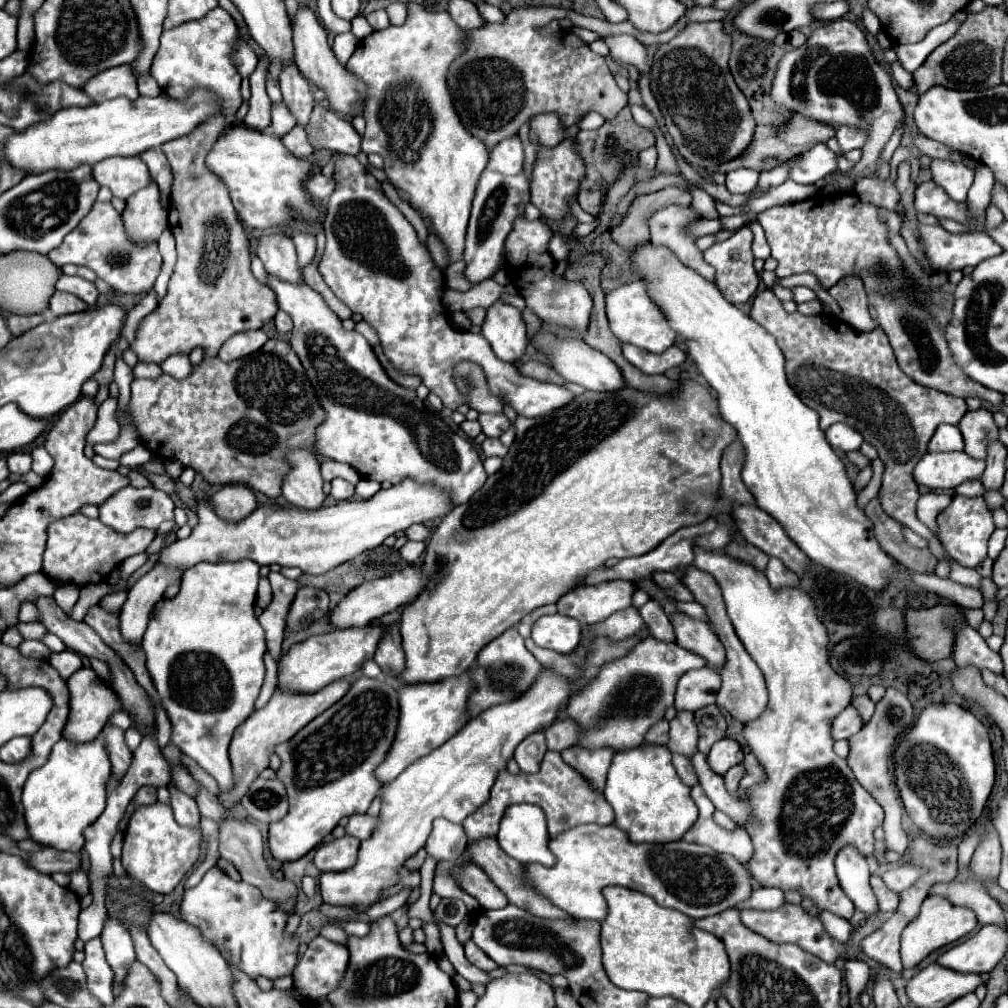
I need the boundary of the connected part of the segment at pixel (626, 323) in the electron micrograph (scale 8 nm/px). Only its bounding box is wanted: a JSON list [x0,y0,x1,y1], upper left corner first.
[606,280,676,354]

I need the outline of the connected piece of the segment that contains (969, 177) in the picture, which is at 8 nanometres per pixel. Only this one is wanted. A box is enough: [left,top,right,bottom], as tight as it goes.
[932,160,974,202]

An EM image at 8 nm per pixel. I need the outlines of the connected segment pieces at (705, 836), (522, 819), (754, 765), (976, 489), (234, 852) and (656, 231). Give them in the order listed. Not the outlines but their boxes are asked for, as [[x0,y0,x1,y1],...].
[[682,784,752,864],[498,804,554,866],[740,752,764,790],[956,480,984,496],[196,788,298,914],[648,206,714,280]]

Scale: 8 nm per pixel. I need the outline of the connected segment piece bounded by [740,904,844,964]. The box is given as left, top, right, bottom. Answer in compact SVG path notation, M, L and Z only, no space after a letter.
M788 904L786 908L778 908L778 910L772 910L772 912L766 912L766 910L742 910L740 912L742 916L742 924L746 928L750 928L752 932L768 938L770 942L776 942L776 944L798 944L802 946L806 952L826 960L826 962L836 962L840 956L844 956L844 944L838 944L836 940L832 940L826 930L822 928L822 922L820 918L812 918L804 912L802 906L796 906L796 904Z

